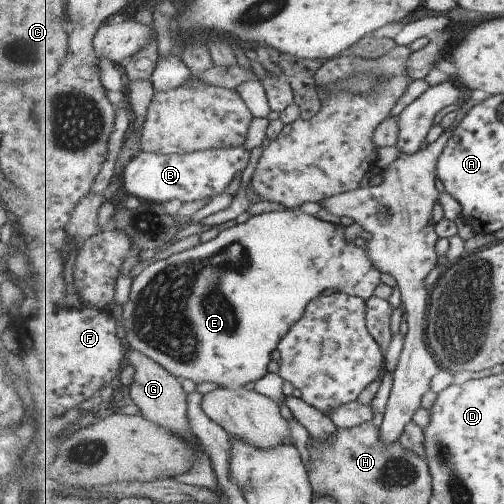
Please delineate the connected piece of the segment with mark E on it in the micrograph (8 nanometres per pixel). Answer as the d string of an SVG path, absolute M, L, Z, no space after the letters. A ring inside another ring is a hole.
M284 208L282 211L273 211L255 215L244 223L237 223L232 227L222 230L214 239L200 243L192 249L173 253L171 256L153 261L133 278L128 296L128 301L123 306L123 324L126 331L126 340L129 346L136 351L146 354L150 359L158 362L173 376L189 378L195 384L203 382L215 382L221 387L242 387L261 380L269 372L271 354L278 350L279 343L291 330L298 320L306 314L306 308L312 301L328 288L337 288L337 292L347 293L369 300L381 284L381 272L377 270L375 263L369 258L365 246L358 240L349 242L345 238L345 230L342 225L334 224L314 218L301 210Z

